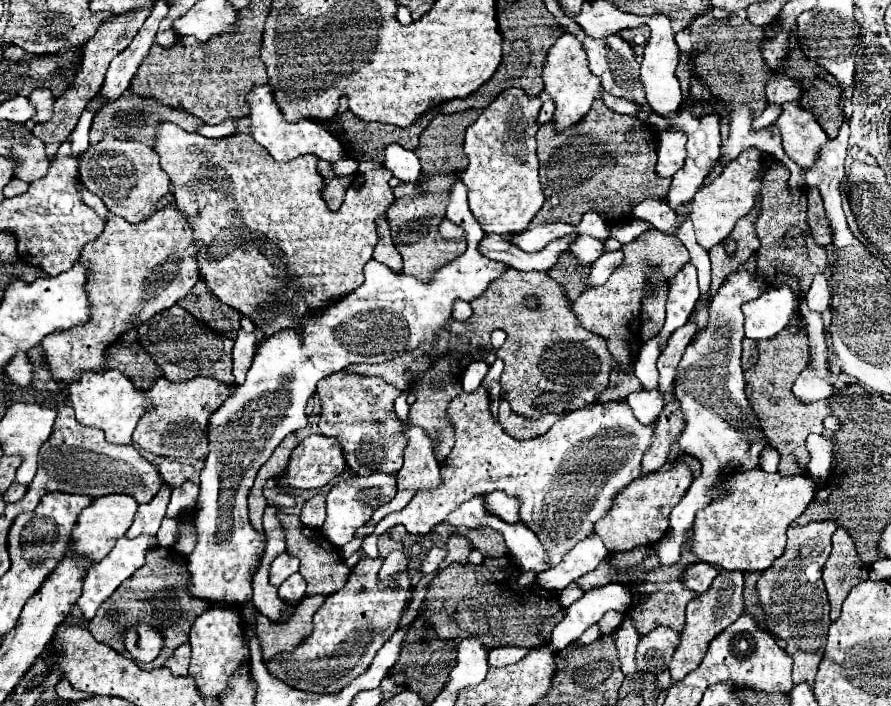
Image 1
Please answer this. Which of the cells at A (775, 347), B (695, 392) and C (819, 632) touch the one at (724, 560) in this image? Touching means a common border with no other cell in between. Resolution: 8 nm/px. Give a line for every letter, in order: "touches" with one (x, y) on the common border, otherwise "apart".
A: touches (791, 475)
B: touches (723, 495)
C: touches (783, 553)

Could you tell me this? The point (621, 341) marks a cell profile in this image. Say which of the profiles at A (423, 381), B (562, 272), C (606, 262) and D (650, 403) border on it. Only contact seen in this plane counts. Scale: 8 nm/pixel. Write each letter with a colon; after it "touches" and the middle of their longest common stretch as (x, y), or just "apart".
A: touches (590, 330)
B: touches (580, 294)
C: touches (612, 272)
D: touches (634, 392)

